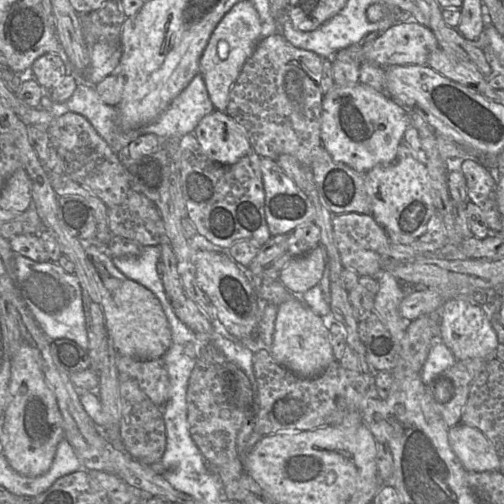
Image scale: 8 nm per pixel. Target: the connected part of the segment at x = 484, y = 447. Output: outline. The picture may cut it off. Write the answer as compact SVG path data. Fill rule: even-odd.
M460 422L449 429L448 439L451 449L467 471L500 470L501 457L479 429Z

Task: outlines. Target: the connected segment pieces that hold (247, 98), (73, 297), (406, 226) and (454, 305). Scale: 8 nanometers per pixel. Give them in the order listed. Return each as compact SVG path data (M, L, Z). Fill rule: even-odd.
M279 32L259 40L231 87L225 112L242 128L252 150L260 157L276 161L281 154L289 154L304 167L311 166L314 151L322 145L320 126L324 95L320 81L323 60L312 51L294 47Z
M15 254L15 285L37 324L49 340L71 339L88 350L88 335L83 310L82 290L76 275L67 273L59 264L35 262Z
M403 140L393 162L377 165L365 173L365 185L370 196L371 215L384 228L391 243L411 243L425 232L429 219L435 213L431 196L431 179L426 165L412 156L411 148Z
M452 299L443 303L440 337L457 360L493 357L498 346L498 337L491 324L491 314L486 307L466 300Z

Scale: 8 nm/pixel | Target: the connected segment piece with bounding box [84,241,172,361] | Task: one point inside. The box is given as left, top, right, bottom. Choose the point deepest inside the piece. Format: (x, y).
(136, 324)

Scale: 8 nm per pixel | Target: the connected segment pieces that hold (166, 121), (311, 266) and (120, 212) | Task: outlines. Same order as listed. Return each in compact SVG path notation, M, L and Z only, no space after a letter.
M197 74L156 119L154 126L140 127L141 135L153 133L160 139L179 139L193 133L198 122L215 110L204 80Z
M318 245L308 253L293 257L280 270L280 282L295 296L300 296L319 285L325 268L322 247Z
M133 189L123 203L108 208L108 224L113 236L132 240L142 246L157 246L166 239L157 206Z

